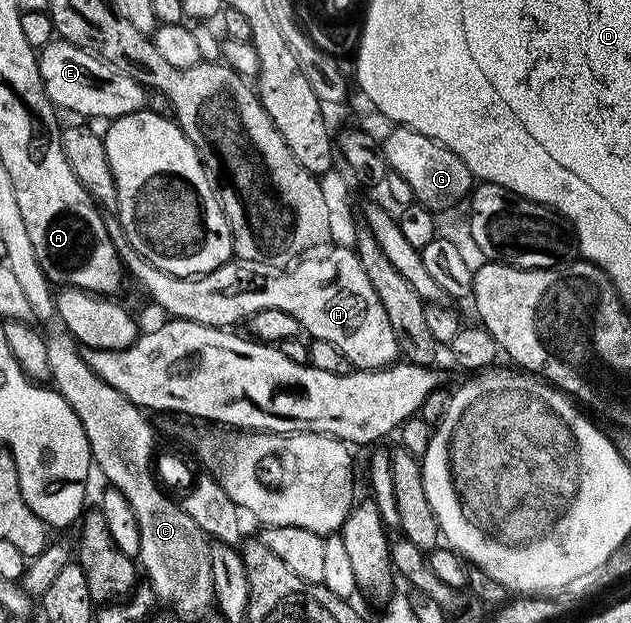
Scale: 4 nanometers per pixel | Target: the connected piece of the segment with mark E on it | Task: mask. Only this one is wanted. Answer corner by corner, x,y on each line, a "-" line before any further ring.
55,41
41,48
38,68
46,96
55,108
71,111
74,115
87,115
90,119
109,121
146,107
147,88
128,77
110,63
98,59
83,47
65,41

